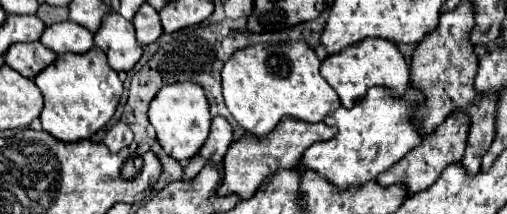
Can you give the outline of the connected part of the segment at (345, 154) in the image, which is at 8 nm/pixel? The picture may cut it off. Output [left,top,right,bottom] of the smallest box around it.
[296,88,422,190]

